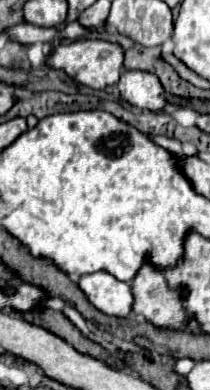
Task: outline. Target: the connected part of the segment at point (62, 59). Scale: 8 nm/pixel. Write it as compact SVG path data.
M76 40L68 46L58 44L54 48L54 56L48 58L48 64L52 68L66 70L68 76L78 80L80 84L86 84L90 88L106 88L110 84L116 84L120 80L120 74L124 72L124 50L120 44L106 42L106 40Z

